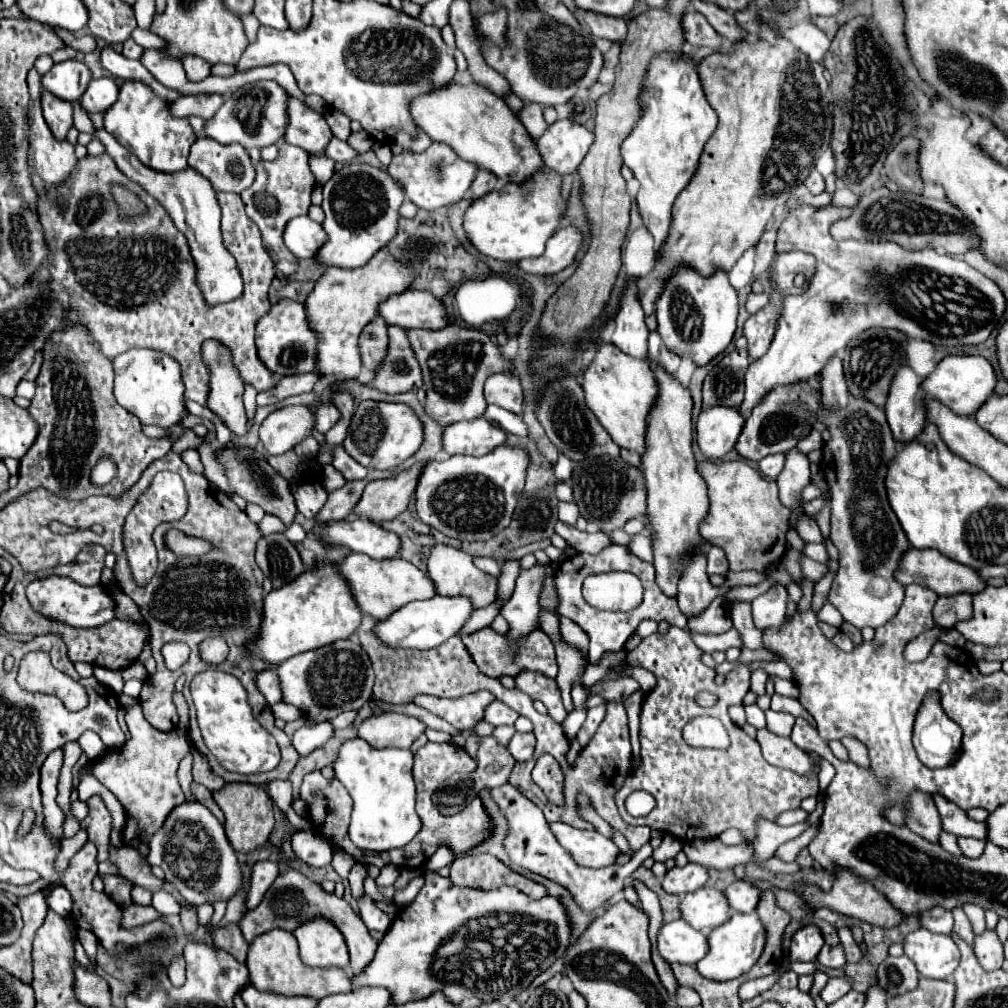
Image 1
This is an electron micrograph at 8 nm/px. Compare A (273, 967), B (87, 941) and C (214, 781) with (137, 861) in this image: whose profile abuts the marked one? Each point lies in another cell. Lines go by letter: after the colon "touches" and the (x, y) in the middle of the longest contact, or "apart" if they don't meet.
A: apart
B: apart
C: apart

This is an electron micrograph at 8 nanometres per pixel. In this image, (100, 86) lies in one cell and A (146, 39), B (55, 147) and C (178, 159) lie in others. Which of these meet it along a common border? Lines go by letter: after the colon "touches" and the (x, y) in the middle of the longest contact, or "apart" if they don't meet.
A: apart
B: apart
C: touches (114, 101)

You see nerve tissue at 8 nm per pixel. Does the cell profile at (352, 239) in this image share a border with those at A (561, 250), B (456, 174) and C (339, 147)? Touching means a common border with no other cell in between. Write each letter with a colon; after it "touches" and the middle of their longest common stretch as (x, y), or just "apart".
A: apart
B: touches (398, 182)
C: touches (345, 163)

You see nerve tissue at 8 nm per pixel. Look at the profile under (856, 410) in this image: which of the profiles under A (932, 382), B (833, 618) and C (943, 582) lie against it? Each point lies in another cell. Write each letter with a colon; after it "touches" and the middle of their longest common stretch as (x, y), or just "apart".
A: apart
B: touches (838, 611)
C: touches (896, 567)

